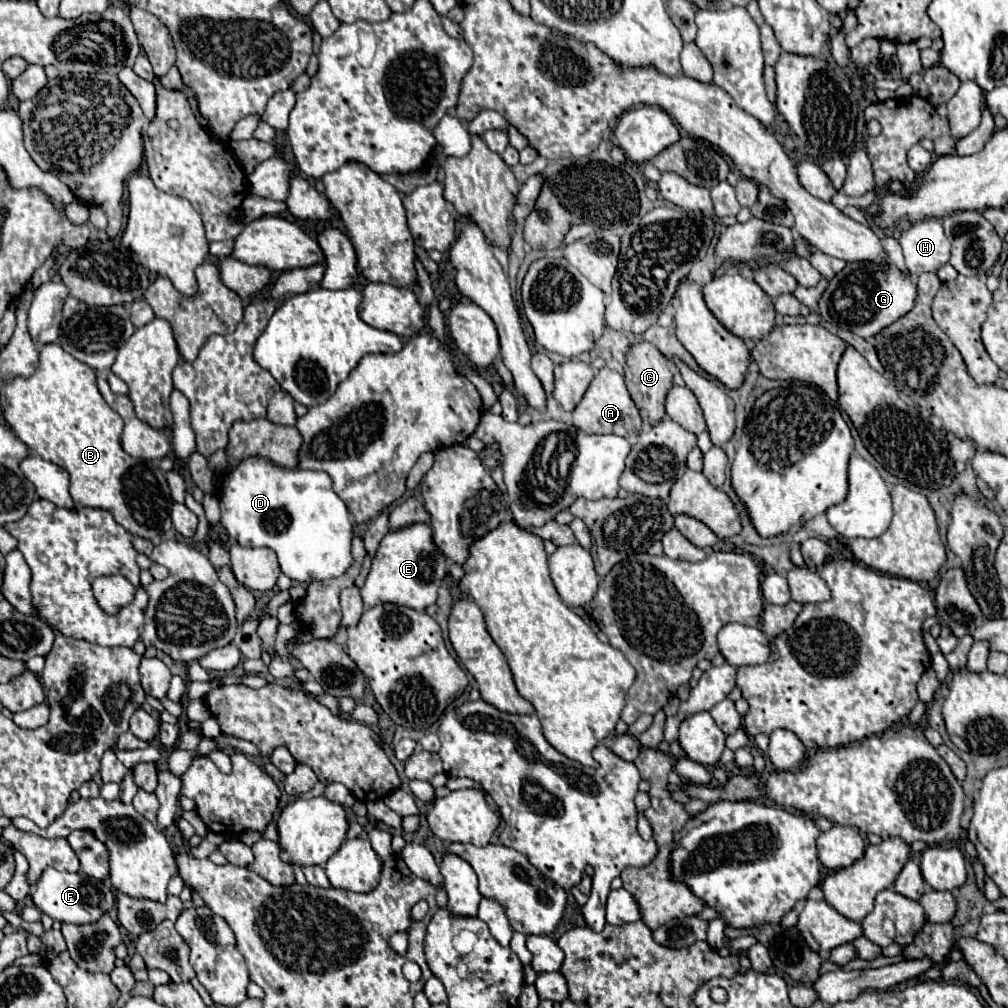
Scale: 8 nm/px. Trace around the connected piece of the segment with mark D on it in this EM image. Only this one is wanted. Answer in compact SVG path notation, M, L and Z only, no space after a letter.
M248 458L224 476L224 490L220 492L220 524L228 536L242 546L268 546L276 552L282 572L300 582L310 584L314 580L330 580L342 576L352 564L352 518L346 504L332 488L332 478L326 472L310 470L284 470L270 464L266 458Z

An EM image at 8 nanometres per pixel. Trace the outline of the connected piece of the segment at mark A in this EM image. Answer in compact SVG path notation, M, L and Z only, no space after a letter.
M602 368L596 372L594 380L590 382L582 402L574 408L572 412L574 418L574 426L586 434L620 434L620 436L634 436L640 432L642 420L638 414L636 404L632 402L624 378L610 370L610 368Z

